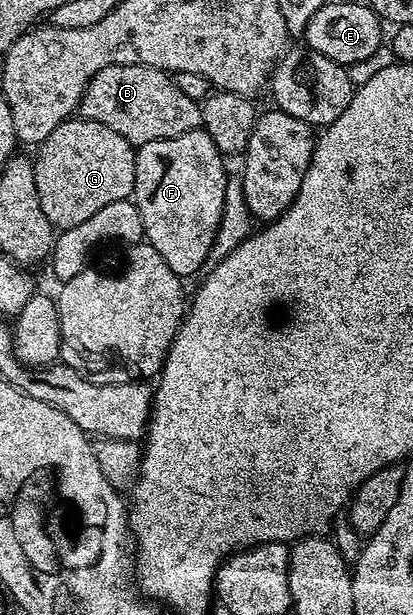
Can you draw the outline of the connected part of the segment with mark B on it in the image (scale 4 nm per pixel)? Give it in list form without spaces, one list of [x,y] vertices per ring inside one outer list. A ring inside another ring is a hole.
[[[109,65],[104,67],[104,71],[96,71],[84,91],[77,112],[85,120],[112,127],[116,135],[128,139],[135,147],[156,139],[184,135],[202,124],[201,104],[188,99],[166,70],[147,65]]]

